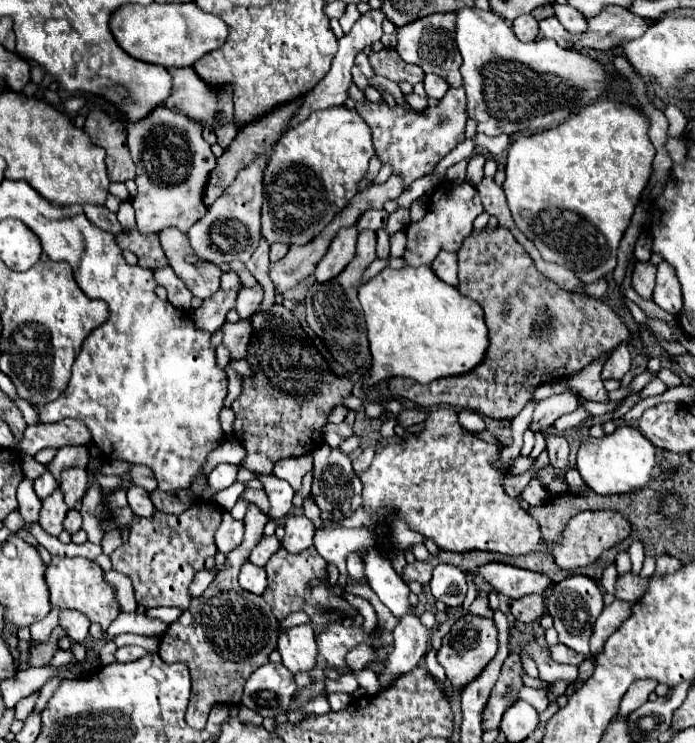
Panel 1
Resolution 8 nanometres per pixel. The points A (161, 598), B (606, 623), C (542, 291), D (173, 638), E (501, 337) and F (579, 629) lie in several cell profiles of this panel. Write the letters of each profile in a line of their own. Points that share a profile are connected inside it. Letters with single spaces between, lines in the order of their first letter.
A
B
C E
D
F

